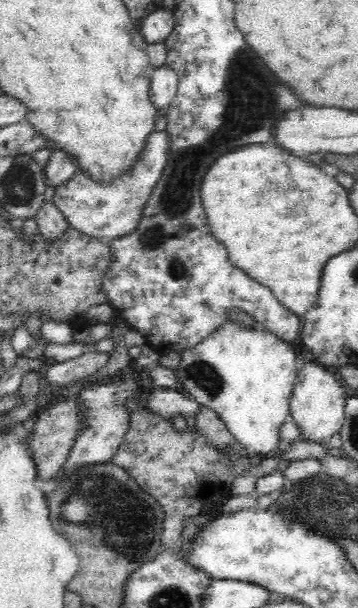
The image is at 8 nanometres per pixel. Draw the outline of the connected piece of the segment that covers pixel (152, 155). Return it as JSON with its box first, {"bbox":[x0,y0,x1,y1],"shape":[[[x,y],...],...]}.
{"bbox":[52,130,169,243],"shape":[[[153,130],[135,160],[118,175],[103,181],[87,173],[87,169],[79,168],[71,178],[55,186],[52,201],[61,209],[68,225],[82,233],[107,243],[127,237],[137,230],[143,209],[161,178],[169,143],[167,132]]]}

